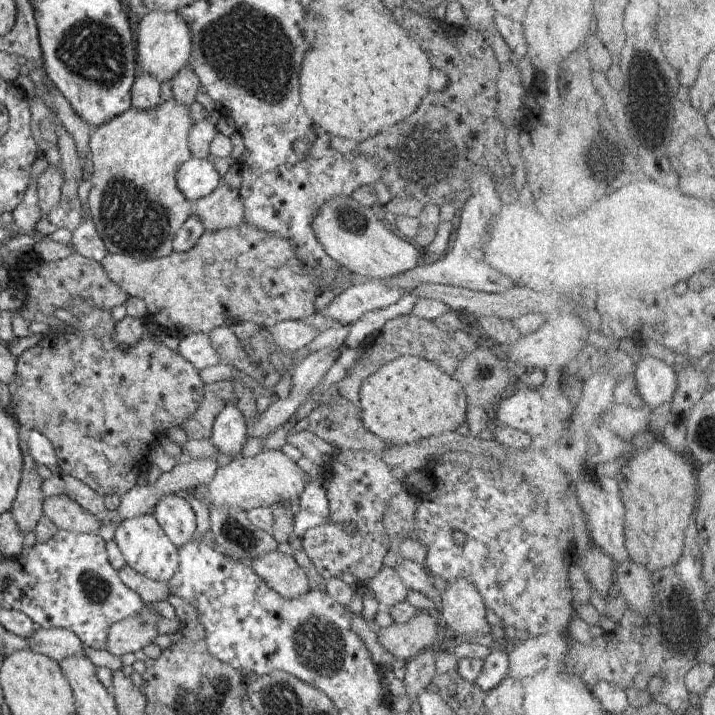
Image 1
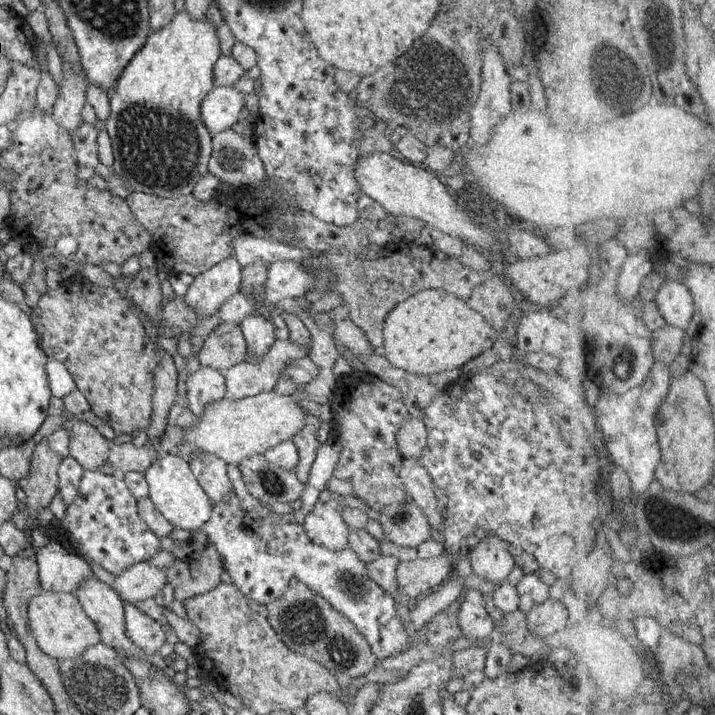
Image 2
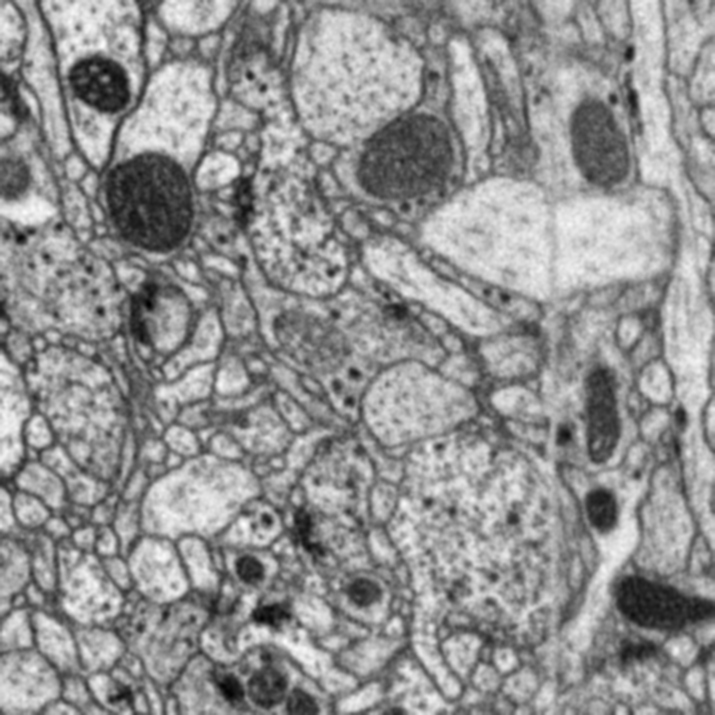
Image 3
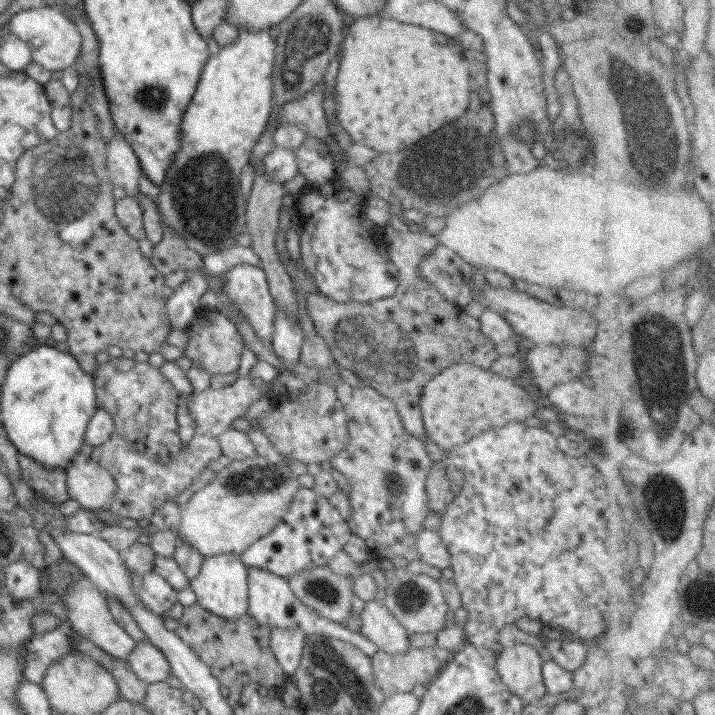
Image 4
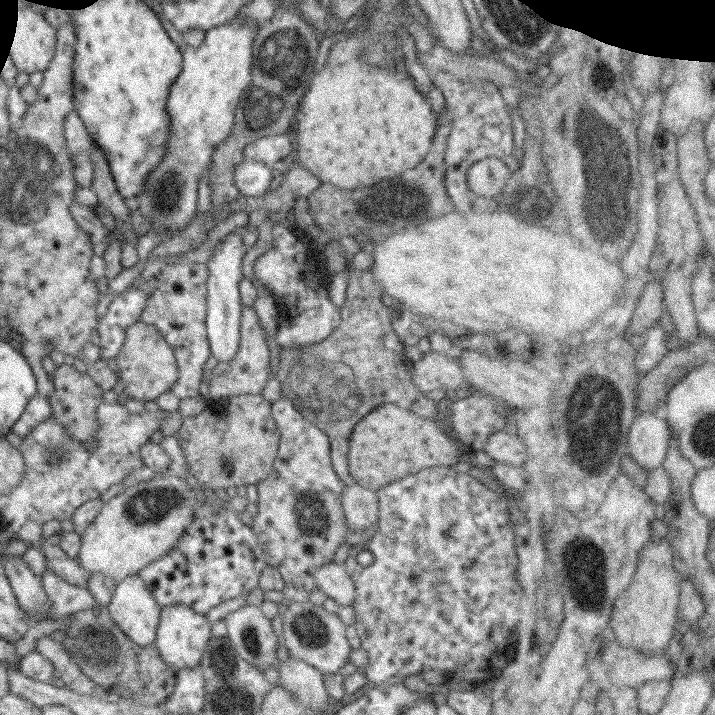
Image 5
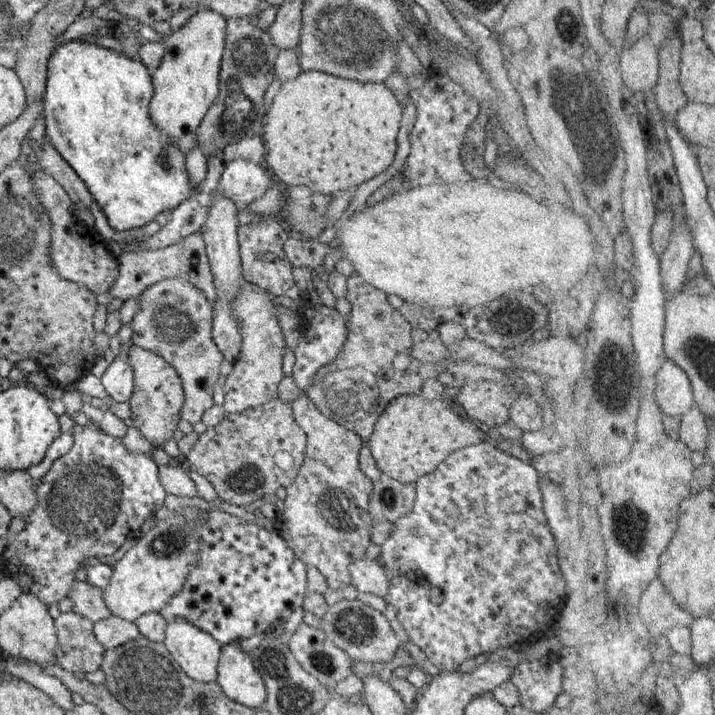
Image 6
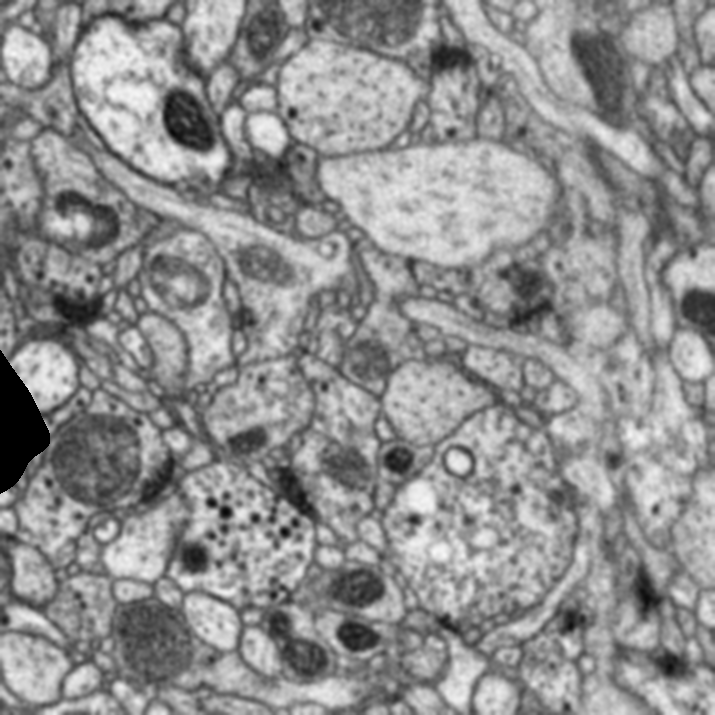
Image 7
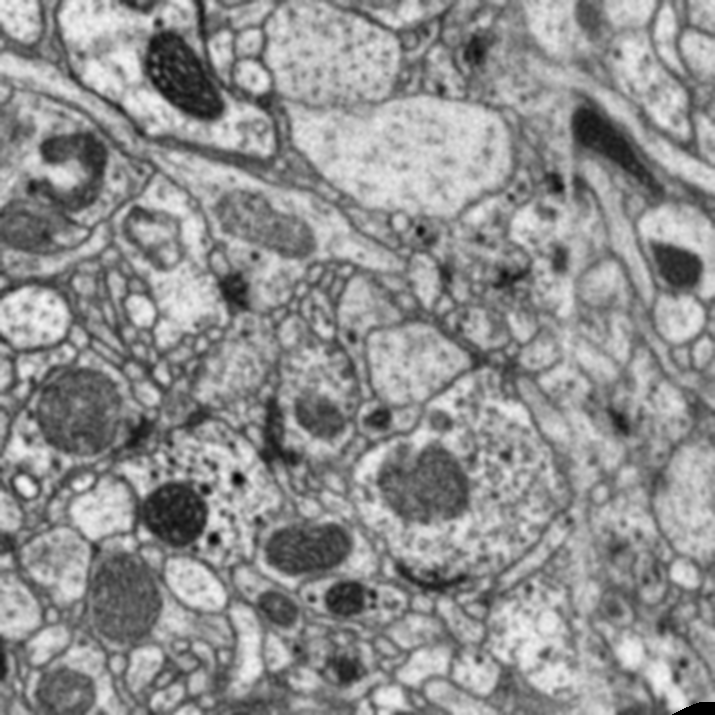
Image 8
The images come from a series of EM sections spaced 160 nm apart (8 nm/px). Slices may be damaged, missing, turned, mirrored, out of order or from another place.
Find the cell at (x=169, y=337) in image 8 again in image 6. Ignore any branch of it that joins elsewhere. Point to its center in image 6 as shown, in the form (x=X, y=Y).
(x=175, y=321)

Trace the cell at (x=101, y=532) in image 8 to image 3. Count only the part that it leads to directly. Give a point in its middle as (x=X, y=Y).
(x=202, y=498)

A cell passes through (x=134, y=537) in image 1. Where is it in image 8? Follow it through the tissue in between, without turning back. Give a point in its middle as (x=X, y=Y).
(x=196, y=585)

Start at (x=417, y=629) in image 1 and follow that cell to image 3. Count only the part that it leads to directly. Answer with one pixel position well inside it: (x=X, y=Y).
(x=366, y=658)

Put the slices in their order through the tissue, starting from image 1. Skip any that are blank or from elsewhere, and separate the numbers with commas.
1, 2, 3, 4, 5, 6, 7, 8

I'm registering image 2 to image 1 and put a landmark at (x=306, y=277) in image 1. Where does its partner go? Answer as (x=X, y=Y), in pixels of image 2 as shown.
(x=323, y=209)

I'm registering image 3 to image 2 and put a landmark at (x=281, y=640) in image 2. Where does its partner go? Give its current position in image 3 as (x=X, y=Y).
(x=252, y=707)

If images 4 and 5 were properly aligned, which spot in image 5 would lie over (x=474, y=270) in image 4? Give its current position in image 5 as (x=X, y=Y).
(x=419, y=311)

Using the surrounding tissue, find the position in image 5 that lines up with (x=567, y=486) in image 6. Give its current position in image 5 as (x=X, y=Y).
(x=530, y=521)

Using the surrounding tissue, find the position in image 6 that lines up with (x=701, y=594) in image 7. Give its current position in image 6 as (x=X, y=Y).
(x=685, y=628)

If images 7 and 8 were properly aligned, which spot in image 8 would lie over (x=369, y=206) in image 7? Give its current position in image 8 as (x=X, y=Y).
(x=360, y=163)

